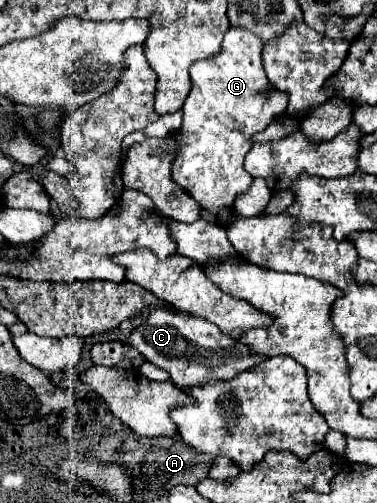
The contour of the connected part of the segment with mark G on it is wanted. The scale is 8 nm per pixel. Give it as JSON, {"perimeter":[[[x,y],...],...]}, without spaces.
{"perimeter":[[[230,26],[228,32],[224,34],[220,52],[192,64],[190,68],[192,90],[182,106],[184,122],[182,122],[182,128],[174,134],[178,148],[176,148],[176,158],[172,162],[172,180],[200,204],[202,218],[220,228],[226,228],[226,220],[234,214],[234,200],[242,196],[252,184],[252,176],[248,176],[248,172],[242,166],[244,156],[252,148],[252,138],[258,132],[266,130],[266,126],[272,124],[274,116],[284,114],[288,104],[286,92],[276,90],[270,96],[264,96],[264,92],[270,88],[270,82],[266,78],[266,72],[260,60],[260,50],[262,50],[262,40],[254,32],[240,26]]]}

